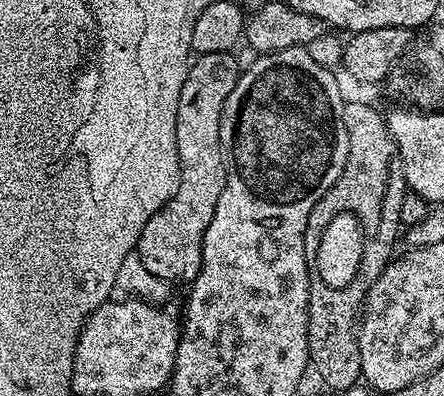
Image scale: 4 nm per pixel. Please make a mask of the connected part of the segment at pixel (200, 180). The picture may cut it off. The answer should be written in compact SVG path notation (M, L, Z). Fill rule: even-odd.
M205 52L192 59L187 75L182 77L179 97L174 101L177 106L177 154L179 155L179 185L173 198L160 212L153 214L149 222L145 222L145 230L141 230L141 238L137 251L141 262L157 278L174 282L184 280L190 282L197 278L203 261L203 239L205 230L209 230L209 222L213 222L213 210L217 210L217 198L221 198L221 190L225 190L227 181L227 162L221 142L221 114L225 110L225 102L229 94L233 94L233 86L237 86L241 64L234 60L231 52Z

